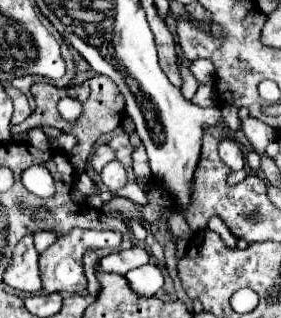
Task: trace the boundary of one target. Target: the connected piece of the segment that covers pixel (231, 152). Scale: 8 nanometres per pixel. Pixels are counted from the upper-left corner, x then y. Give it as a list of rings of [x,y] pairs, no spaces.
[[[232,138],[220,140],[218,150],[220,150],[220,158],[224,160],[226,166],[230,166],[232,170],[240,170],[240,168],[244,168],[244,164],[246,164],[246,160],[244,160],[244,152],[242,152],[242,148],[238,146],[236,140],[232,140]]]

